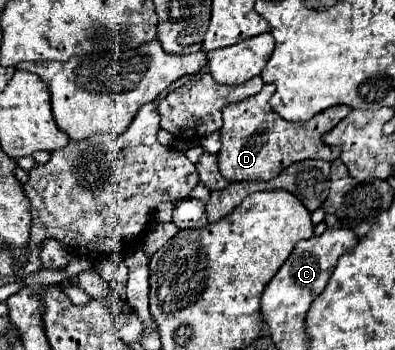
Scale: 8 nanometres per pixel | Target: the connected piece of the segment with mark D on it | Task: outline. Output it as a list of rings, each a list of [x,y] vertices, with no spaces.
[[[265,84],[263,90],[247,100],[241,100],[241,102],[235,102],[235,104],[229,104],[223,108],[223,128],[221,128],[221,142],[223,142],[223,148],[219,152],[219,172],[225,180],[229,182],[253,182],[253,180],[271,180],[275,176],[281,174],[281,170],[285,170],[287,166],[295,164],[295,162],[301,162],[301,160],[327,160],[327,162],[333,162],[335,158],[339,158],[339,148],[333,148],[333,146],[327,146],[321,136],[335,128],[349,112],[351,108],[349,106],[331,106],[323,112],[319,112],[317,116],[313,116],[311,120],[307,122],[301,122],[301,124],[295,124],[295,122],[287,122],[283,118],[279,118],[279,114],[275,114],[269,106],[269,98],[275,94],[275,86],[273,84]]]

